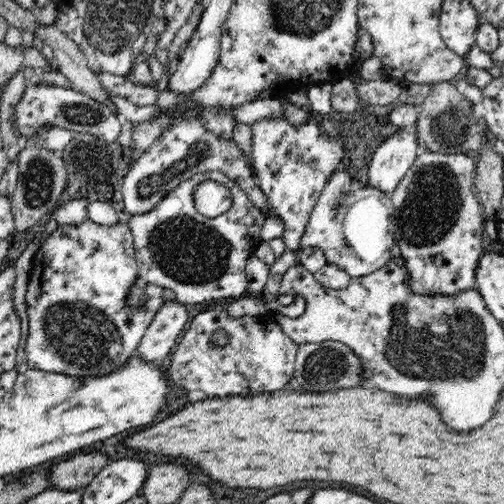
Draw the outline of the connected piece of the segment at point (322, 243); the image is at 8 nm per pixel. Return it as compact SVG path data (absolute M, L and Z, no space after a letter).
M346 170L329 176L306 225L301 246L324 251L330 264L337 264L352 278L380 270L397 252L394 205L391 197L370 185L360 184Z

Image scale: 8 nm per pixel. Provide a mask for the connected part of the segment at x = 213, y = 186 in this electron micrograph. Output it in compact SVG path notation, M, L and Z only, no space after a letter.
M204 180L194 190L196 211L206 218L216 218L230 210L233 203L232 190L215 180Z

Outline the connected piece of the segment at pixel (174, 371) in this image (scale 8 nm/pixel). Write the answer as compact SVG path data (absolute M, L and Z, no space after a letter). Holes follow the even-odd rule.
M222 308L201 311L192 318L187 332L175 344L170 366L164 372L170 376L172 385L186 386L188 392L202 390L210 398L236 394L252 396L284 388L294 376L299 344L288 338L278 326L275 316L276 312L271 310L238 318L232 318L229 311ZM218 332L227 336L226 346L214 346L212 337Z

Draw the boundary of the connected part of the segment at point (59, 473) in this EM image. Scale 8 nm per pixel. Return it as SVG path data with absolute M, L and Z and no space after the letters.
M80 454L68 462L56 464L46 477L52 490L76 491L85 487L106 465L108 458L102 454Z

